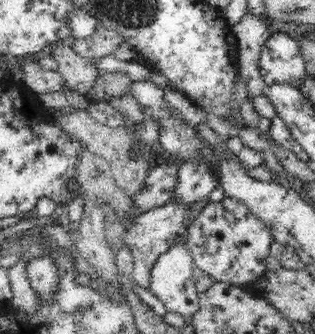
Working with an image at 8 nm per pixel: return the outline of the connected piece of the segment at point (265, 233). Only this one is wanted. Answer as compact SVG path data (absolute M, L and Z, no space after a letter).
M226 197L219 203L209 204L196 217L194 224L190 227L190 249L195 266L206 272L211 281L240 286L250 283L257 275L261 275L265 271L270 257L277 250L270 229L257 219L257 216L253 215L245 204L230 197Z

